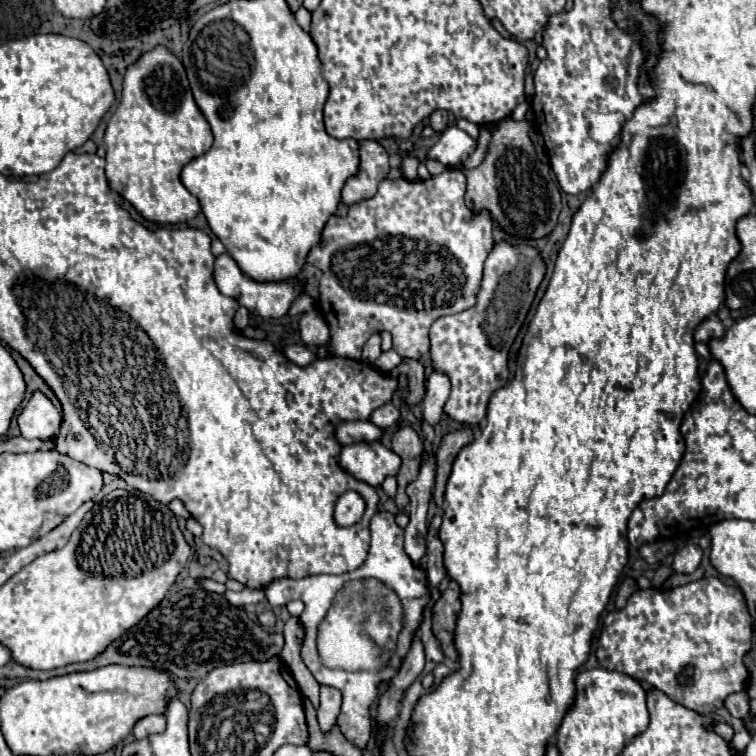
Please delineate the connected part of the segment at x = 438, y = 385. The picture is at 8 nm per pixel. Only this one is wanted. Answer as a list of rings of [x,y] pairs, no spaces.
[[[438,369],[432,371],[432,375],[428,377],[428,385],[426,385],[426,397],[422,401],[424,405],[424,419],[428,423],[438,423],[440,415],[442,415],[442,407],[448,399],[450,393],[450,381],[446,373],[440,373]]]

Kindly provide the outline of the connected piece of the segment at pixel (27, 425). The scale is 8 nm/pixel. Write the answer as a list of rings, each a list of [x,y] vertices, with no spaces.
[[[34,393],[28,405],[18,415],[18,427],[26,439],[48,441],[56,435],[62,423],[60,411],[42,393]]]

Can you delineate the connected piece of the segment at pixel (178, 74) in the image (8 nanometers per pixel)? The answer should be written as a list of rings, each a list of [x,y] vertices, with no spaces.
[[[156,45],[152,51],[142,53],[124,73],[122,101],[116,113],[110,117],[104,143],[106,143],[106,177],[116,193],[130,201],[142,217],[154,223],[180,223],[200,213],[200,201],[182,185],[182,167],[206,153],[212,147],[212,129],[206,117],[200,113],[186,77],[182,61],[164,45]]]

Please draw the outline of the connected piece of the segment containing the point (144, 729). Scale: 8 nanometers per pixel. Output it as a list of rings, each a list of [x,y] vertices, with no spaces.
[[[148,715],[134,725],[132,733],[136,739],[144,739],[144,737],[162,733],[164,729],[166,729],[166,717],[164,715]]]

